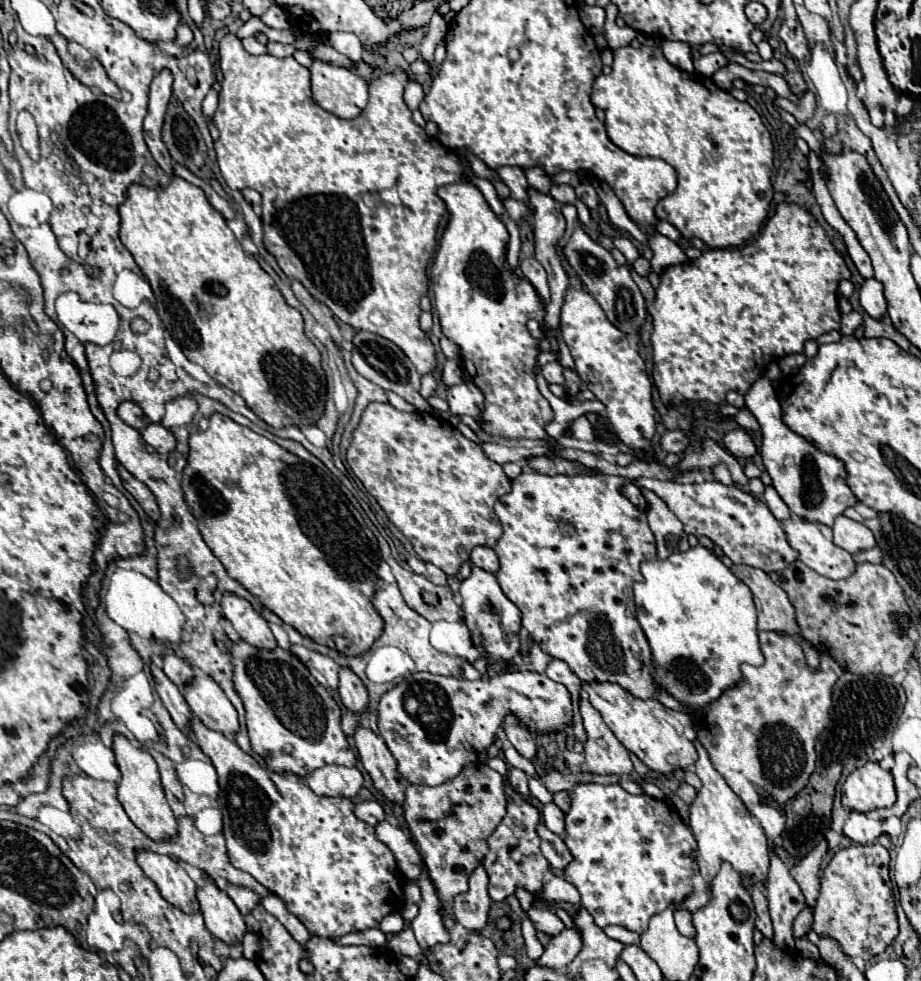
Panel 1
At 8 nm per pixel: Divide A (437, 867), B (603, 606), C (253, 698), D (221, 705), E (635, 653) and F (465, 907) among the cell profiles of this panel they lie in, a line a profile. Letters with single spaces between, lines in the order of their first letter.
A
B E
C
D
F

